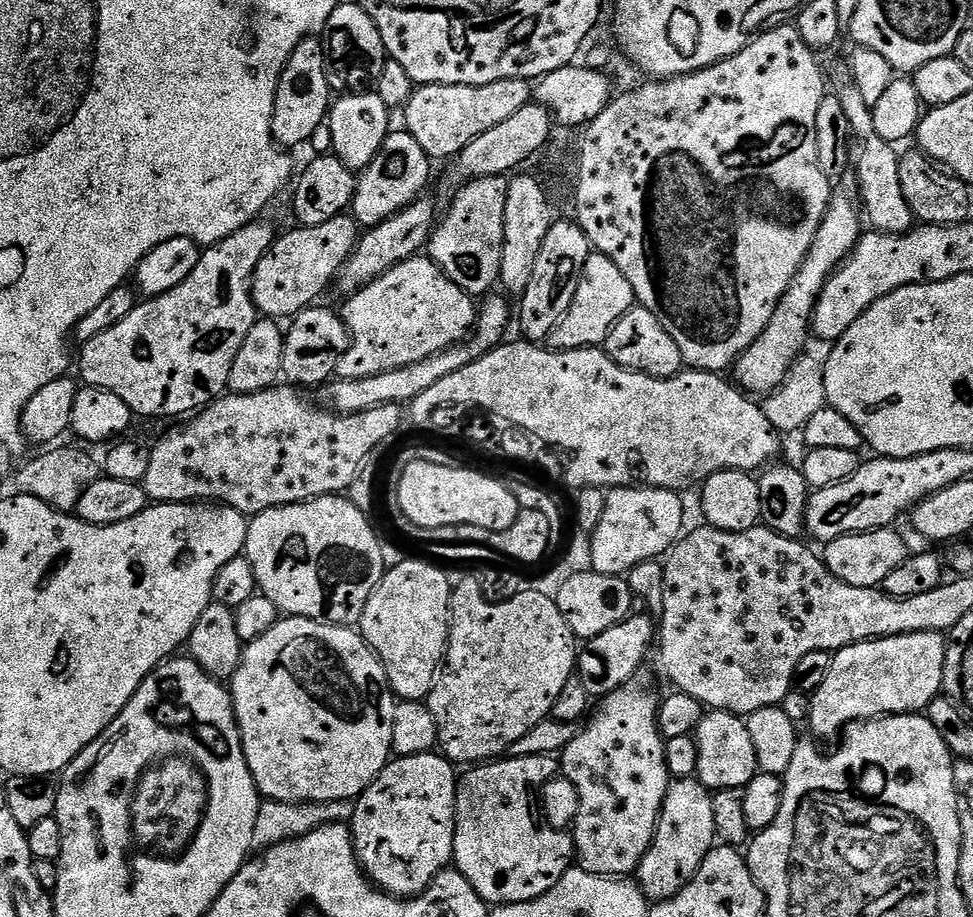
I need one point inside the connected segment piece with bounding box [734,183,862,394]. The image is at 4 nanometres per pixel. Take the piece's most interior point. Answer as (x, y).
(763, 366)

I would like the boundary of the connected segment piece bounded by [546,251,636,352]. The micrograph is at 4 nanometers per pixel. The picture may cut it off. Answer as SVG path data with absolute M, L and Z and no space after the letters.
M593 251L586 258L586 266L582 266L582 278L578 282L578 290L574 290L574 302L570 302L570 310L566 310L566 314L558 318L554 330L550 330L547 347L558 352L601 347L610 330L635 304L636 295L630 282L626 282L626 274L622 274L622 270L618 270L610 258Z

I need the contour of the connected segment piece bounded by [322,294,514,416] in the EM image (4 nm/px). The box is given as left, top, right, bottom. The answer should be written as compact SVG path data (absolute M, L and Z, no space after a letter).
M492 294L487 297L478 308L476 327L463 342L457 342L451 348L438 353L425 360L419 360L413 364L402 366L398 370L386 370L382 374L370 374L366 378L354 378L353 380L337 379L323 385L323 403L329 409L335 410L339 415L349 416L358 412L365 412L370 408L377 408L383 404L407 405L418 394L430 390L430 386L436 385L441 378L447 378L454 374L454 370L462 370L462 366L470 366L470 362L480 360L487 352L500 347L505 339L504 331L508 328L508 319L513 319L514 312L508 309L508 304L503 300L503 295Z

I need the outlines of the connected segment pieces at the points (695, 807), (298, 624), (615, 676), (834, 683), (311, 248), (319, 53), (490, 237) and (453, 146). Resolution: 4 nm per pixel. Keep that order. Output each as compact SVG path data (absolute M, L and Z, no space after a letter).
M696 777L669 781L652 845L634 873L649 901L669 900L682 891L694 874L698 874L698 866L702 866L706 854L717 843L712 797L713 793Z
M289 616L276 621L274 627L266 630L256 640L247 641L244 653L240 656L240 665L230 681L232 709L236 712L236 724L240 727L240 741L250 766L256 788L261 797L282 802L305 804L306 802L338 802L339 800L355 801L382 774L393 755L392 739L394 738L394 710L398 697L388 685L386 670L382 662L372 652L372 647L365 641L355 627L343 624L326 624L323 620L307 620L301 616Z
M633 614L628 619L618 622L618 626L610 626L610 630L598 634L598 638L587 641L579 649L576 672L582 686L586 686L589 697L606 697L635 677L632 675L647 656L648 647L651 644L653 647L654 637L658 632L653 617L648 614L643 615Z
M942 632L884 636L881 640L863 640L839 648L832 653L830 671L822 686L811 693L806 728L817 741L835 741L854 720L900 716L904 712L923 713L929 702L941 695L947 649Z
M351 215L335 216L322 226L296 226L285 236L277 235L252 275L252 301L261 317L277 322L297 316L302 309L315 305L328 287L333 287L340 271L356 249L358 225Z
M309 38L294 46L294 54L286 62L280 75L278 90L274 98L272 115L272 136L276 143L285 150L293 150L299 144L307 145L314 130L328 119L328 110L334 99L332 88L328 85L330 73L326 59L326 48L319 39Z
M483 176L477 180L467 181L463 187L464 189L453 198L448 213L445 216L443 213L439 217L438 223L433 227L432 236L426 245L426 252L427 255L431 256L432 261L444 271L446 278L450 278L450 282L454 282L469 296L480 298L491 293L495 289L492 287L497 287L500 279L508 180L504 176Z
M503 80L490 82L486 86L421 84L402 109L403 127L414 138L418 138L418 146L426 150L429 158L439 162L447 156L459 156L466 145L478 138L478 134L494 130L498 122L506 122L510 114L518 114L522 106L533 103L533 100L533 85L526 80Z

